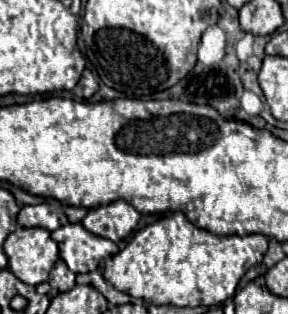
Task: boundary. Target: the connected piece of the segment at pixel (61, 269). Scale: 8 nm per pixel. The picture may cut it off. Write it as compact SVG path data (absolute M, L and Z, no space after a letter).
M58 259L54 269L50 271L48 283L50 283L50 287L54 287L58 291L70 291L76 285L74 279L76 279L76 275L66 267L66 263L62 259Z

